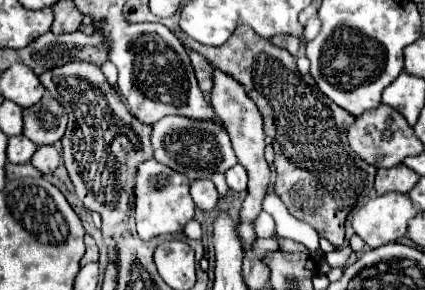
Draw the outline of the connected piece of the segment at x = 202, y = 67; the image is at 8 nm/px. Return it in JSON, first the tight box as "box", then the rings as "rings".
{"box":[190,52,212,98],"rings":[[[190,52],[190,60],[192,60],[192,66],[196,70],[196,80],[198,80],[198,86],[202,90],[202,94],[208,98],[210,94],[210,88],[212,88],[212,66],[208,64],[208,60],[204,60],[202,56],[198,56],[196,52]]]}

